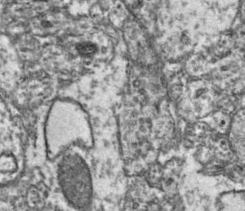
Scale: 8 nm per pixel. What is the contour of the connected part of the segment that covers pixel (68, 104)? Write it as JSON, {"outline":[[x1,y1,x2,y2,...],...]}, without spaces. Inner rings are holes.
{"outline":[[56,99,45,124,47,156,56,158,71,144,93,146,88,114,72,100]]}

